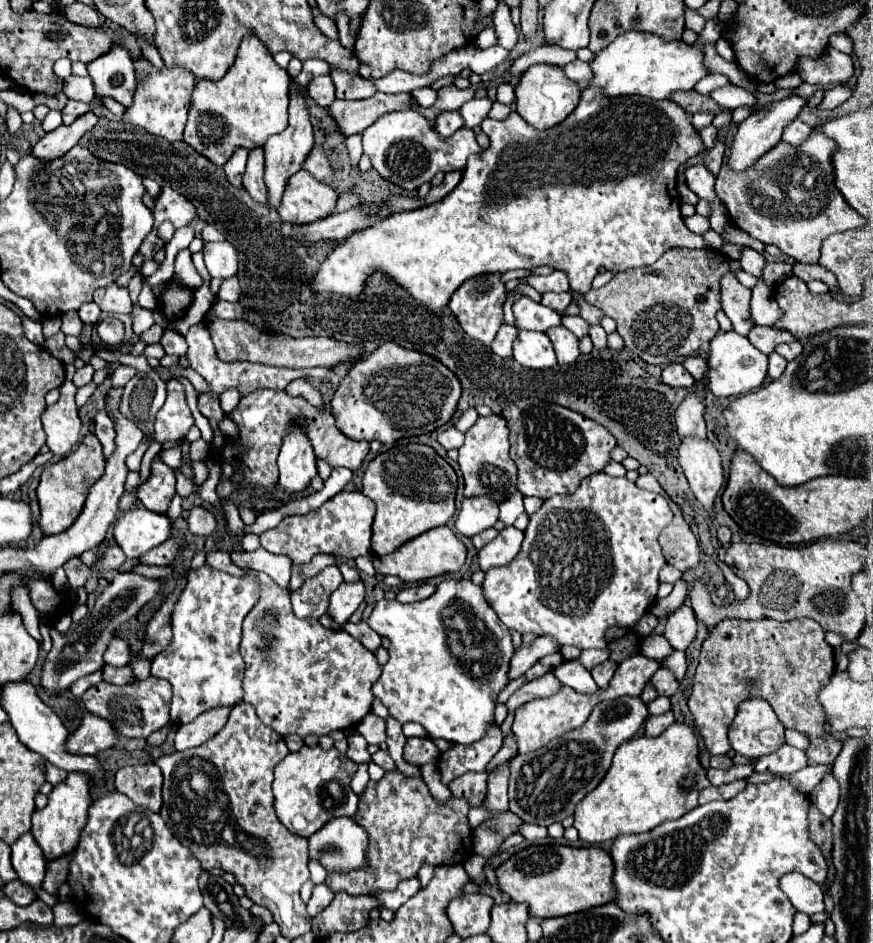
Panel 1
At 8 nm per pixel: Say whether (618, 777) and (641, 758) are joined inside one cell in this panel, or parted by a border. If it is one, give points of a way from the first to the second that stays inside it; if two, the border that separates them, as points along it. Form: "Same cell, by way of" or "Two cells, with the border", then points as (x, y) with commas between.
Same cell, by way of (643, 759)

